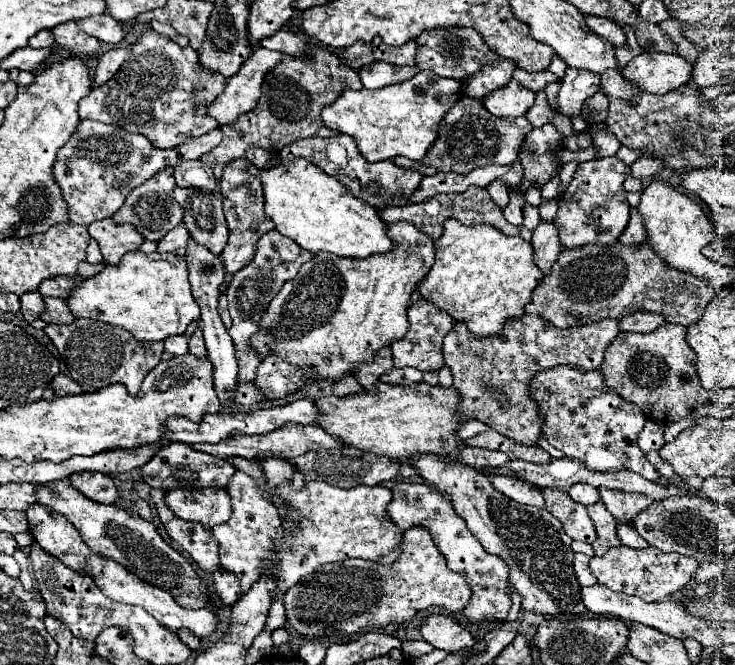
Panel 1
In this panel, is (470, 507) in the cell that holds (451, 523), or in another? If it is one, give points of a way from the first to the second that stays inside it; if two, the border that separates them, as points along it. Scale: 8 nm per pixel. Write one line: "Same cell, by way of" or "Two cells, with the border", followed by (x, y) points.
Two cells, with the border (434, 486), (438, 491), (445, 492), (449, 496), (454, 511), (464, 519), (474, 537), (478, 539), (488, 553), (497, 557)

